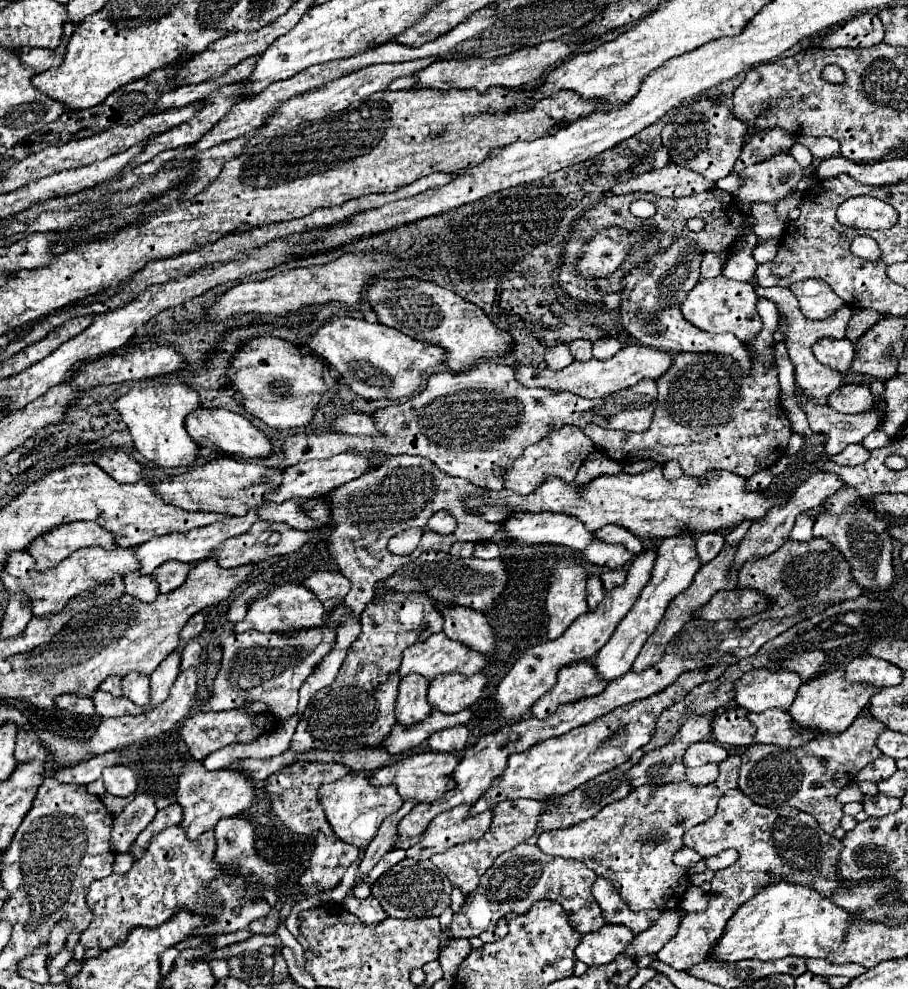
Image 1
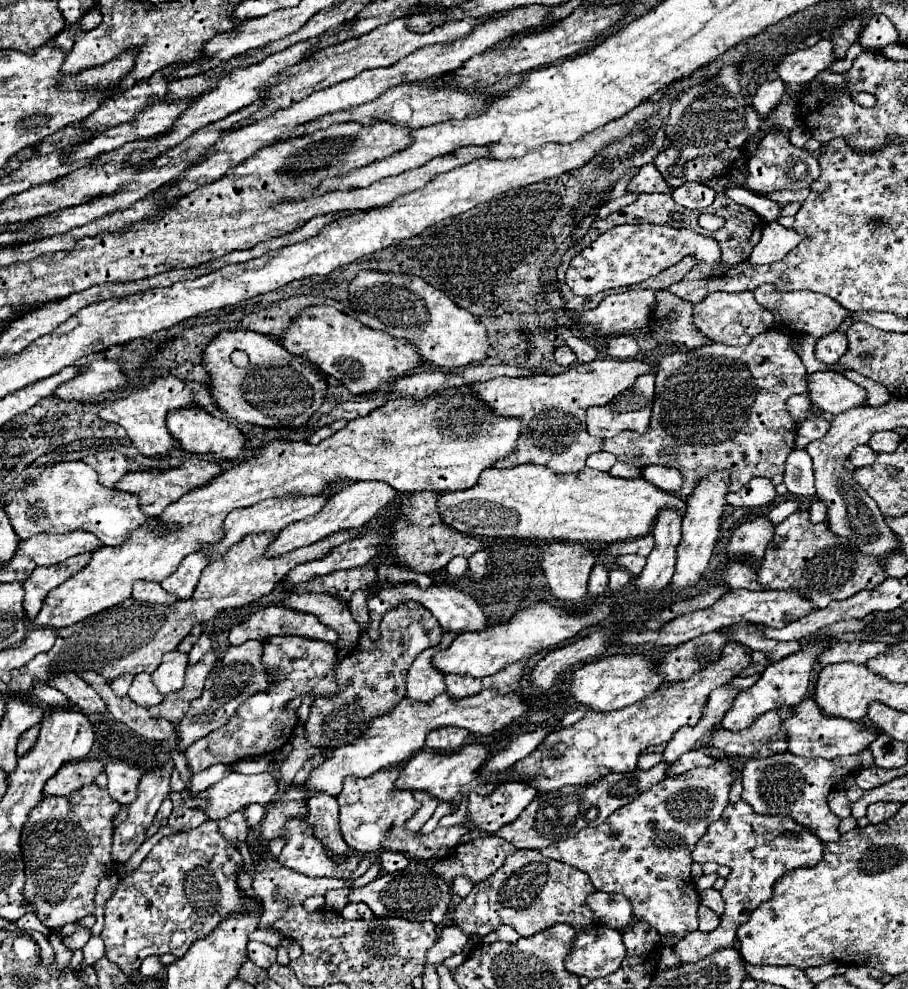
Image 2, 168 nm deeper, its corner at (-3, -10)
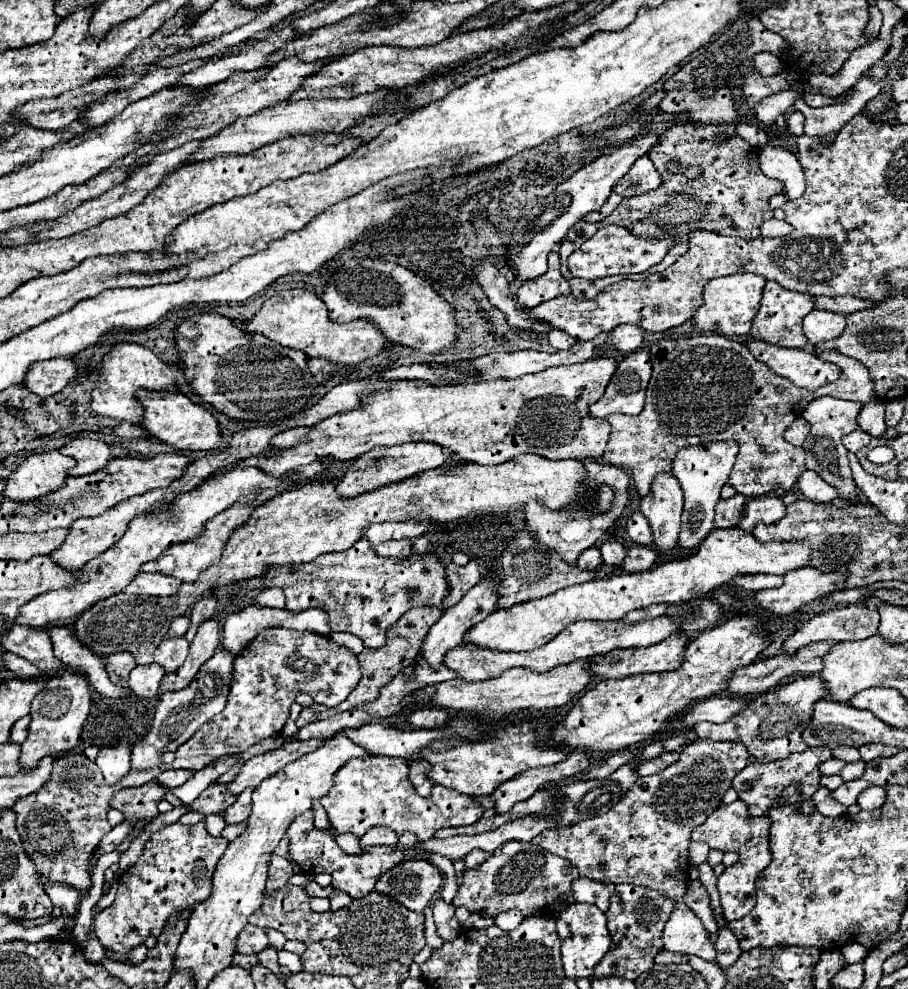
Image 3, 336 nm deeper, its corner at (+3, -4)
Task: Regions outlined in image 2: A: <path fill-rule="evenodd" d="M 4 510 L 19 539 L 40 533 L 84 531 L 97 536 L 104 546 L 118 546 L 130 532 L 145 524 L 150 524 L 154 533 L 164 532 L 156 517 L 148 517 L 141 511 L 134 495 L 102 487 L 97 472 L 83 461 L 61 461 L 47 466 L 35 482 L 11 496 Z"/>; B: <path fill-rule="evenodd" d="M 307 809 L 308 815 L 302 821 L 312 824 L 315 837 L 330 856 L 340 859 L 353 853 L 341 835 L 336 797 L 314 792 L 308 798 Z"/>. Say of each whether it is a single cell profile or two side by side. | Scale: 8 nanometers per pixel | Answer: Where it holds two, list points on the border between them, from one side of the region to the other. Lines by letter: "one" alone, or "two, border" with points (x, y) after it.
A: one
B: one

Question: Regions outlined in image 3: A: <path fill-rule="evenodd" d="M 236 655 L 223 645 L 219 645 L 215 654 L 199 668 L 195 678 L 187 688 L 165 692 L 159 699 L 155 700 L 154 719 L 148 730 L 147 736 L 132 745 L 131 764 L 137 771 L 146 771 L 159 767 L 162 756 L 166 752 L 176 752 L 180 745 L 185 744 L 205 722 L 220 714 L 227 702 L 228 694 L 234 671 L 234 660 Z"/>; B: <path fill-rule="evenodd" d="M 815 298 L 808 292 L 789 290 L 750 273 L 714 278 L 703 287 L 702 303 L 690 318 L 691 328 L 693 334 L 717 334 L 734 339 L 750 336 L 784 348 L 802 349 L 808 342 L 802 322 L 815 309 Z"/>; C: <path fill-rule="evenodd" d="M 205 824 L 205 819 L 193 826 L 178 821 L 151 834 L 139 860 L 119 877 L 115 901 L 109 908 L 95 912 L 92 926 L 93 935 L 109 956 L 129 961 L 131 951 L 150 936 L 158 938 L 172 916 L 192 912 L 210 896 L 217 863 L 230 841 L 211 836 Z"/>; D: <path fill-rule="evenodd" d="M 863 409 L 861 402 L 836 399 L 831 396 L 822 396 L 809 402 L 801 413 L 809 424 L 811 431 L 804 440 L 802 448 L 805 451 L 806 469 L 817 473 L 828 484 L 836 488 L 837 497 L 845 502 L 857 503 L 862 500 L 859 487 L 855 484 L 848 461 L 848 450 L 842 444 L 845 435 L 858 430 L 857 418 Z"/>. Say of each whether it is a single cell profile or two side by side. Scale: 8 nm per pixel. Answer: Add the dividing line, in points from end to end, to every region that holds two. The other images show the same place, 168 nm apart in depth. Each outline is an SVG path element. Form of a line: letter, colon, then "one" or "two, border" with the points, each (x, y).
A: one
B: two, border (766, 280), (762, 287), (758, 310), (751, 320), (750, 335)
C: one
D: one

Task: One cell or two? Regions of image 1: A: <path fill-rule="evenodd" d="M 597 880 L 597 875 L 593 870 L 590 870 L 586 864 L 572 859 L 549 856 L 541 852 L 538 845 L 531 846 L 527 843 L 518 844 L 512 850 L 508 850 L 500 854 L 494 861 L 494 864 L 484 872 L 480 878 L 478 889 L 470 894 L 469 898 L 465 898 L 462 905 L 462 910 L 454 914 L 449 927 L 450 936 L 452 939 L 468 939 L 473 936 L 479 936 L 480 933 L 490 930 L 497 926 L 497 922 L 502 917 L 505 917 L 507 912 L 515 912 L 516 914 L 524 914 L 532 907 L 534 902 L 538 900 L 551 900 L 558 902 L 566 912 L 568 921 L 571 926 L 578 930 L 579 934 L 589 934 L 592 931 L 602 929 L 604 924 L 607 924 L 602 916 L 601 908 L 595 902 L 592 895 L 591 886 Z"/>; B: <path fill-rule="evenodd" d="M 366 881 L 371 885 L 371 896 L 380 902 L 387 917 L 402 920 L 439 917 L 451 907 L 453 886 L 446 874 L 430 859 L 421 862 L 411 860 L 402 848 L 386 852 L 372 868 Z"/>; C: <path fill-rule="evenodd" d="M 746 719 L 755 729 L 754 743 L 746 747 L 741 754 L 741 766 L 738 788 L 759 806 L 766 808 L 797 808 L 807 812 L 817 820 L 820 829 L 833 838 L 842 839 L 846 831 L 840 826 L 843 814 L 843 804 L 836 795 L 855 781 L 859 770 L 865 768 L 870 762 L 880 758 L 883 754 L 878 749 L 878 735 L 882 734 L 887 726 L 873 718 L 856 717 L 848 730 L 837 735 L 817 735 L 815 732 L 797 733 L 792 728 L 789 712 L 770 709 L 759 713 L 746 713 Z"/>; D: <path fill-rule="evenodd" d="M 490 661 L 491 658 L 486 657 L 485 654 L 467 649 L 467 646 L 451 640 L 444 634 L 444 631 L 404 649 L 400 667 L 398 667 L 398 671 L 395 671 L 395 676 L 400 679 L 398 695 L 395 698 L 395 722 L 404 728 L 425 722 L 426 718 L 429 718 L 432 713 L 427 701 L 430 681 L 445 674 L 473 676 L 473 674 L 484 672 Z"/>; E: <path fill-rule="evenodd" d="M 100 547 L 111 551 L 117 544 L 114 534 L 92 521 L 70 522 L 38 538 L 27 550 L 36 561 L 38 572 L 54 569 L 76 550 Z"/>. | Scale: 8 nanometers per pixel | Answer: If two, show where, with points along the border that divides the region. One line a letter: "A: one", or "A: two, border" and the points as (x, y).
A: one
B: two, border (406, 858), (390, 867), (370, 884)
C: two, border (817, 736), (797, 747), (755, 743)
D: two, border (400, 680), (413, 673), (429, 681)
E: one

